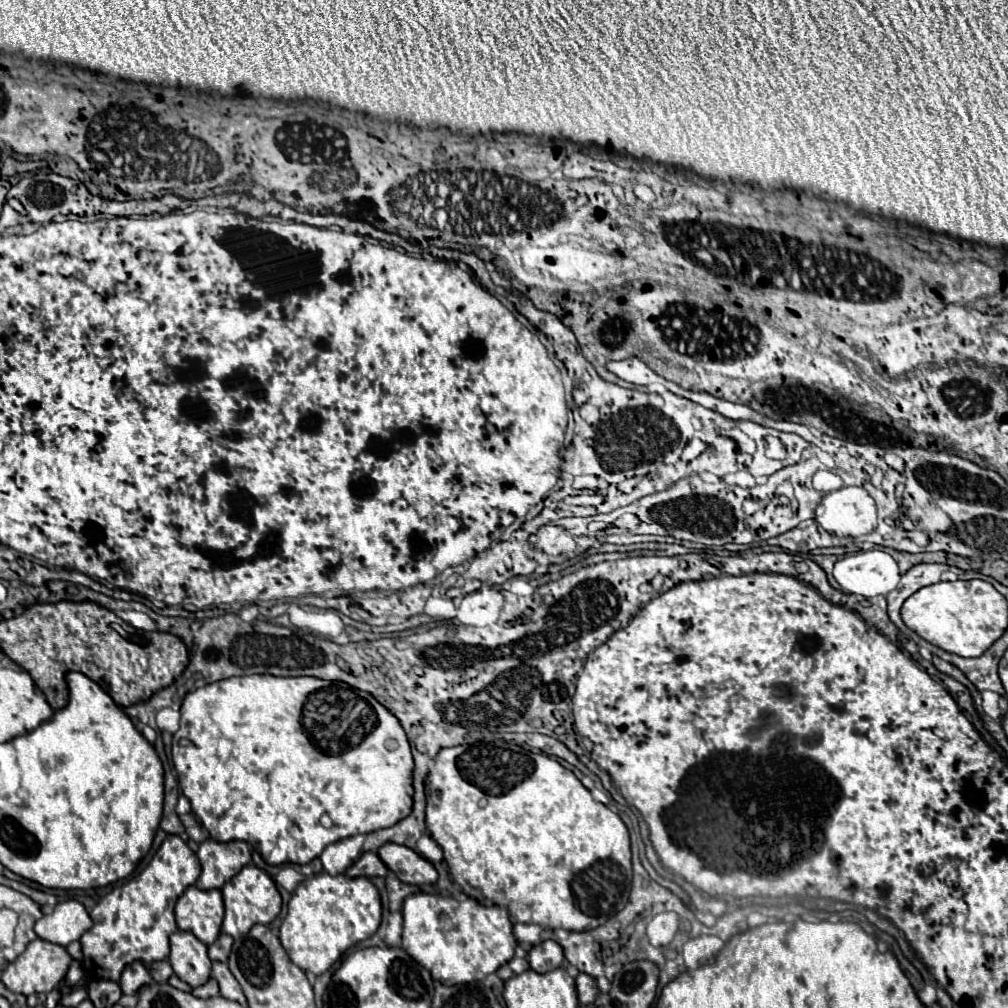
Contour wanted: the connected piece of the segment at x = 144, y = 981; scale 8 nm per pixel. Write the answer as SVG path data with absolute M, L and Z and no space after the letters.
M133 962L129 964L119 980L119 986L123 990L123 994L137 994L143 986L149 986L153 982L147 966L143 966L141 962Z

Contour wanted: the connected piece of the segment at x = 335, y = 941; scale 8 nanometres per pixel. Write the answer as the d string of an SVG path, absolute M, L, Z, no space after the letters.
M327 872L305 878L289 900L287 918L281 924L281 944L289 958L305 972L327 972L345 950L377 932L381 924L381 900L367 878L331 876Z

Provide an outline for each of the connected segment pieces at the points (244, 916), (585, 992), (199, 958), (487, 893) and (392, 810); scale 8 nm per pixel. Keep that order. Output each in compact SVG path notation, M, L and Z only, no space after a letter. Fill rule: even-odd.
M245 866L237 876L233 876L223 886L223 902L225 902L225 920L223 932L237 938L245 936L255 924L271 924L271 920L281 912L281 894L275 882L257 866Z
M579 974L579 976L575 978L575 982L577 982L579 1002L581 1002L581 1004L591 1004L591 1002L597 998L597 994L599 994L597 984L595 984L595 978L589 976L589 974Z
M177 930L171 934L171 956L173 972L189 986L203 986L211 976L211 960L207 956L207 946L193 934Z
M493 740L493 742L477 742L471 746L453 746L445 748L437 754L433 760L431 770L427 772L425 778L425 798L427 798L427 808L425 808L425 824L429 836L441 846L445 854L445 862L449 866L451 878L461 890L475 898L483 906L503 906L509 910L509 914L517 922L527 922L527 924L539 924L543 928L565 928L571 932L583 932L583 930L593 930L609 920L609 914L617 902L617 880L625 880L623 876L631 876L631 854L629 854L629 832L623 820L611 812L607 806L599 804L593 800L591 792L577 780L577 776L563 768L557 760L549 758L547 754L541 752L531 752L525 750L523 746L515 742L505 742L505 740ZM437 788L441 796L437 798Z
M253 674L253 676L237 676L237 678L213 682L185 696L181 704L181 728L173 736L175 740L171 746L171 754L173 754L173 766L177 770L177 778L179 778L179 788L183 796L191 802L191 808L199 818L199 822L203 824L203 828L217 842L243 840L257 850L265 846L265 842L277 842L277 834L281 834L281 830L285 830L287 824L309 826L311 822L321 822L321 814L327 814L333 820L333 826L345 826L345 830L349 830L349 836L369 834L375 830L393 826L395 822L405 818L413 806L413 800L411 800L413 756L399 720L393 714L389 714L389 710L383 708L371 694L359 692L345 684L343 684L343 696L341 696L341 688L337 682L327 682L317 678L277 678L277 676ZM313 694L329 694L329 702L323 702L323 704L317 702L313 706L313 700L315 700ZM317 732L323 732L323 738L317 738Z

